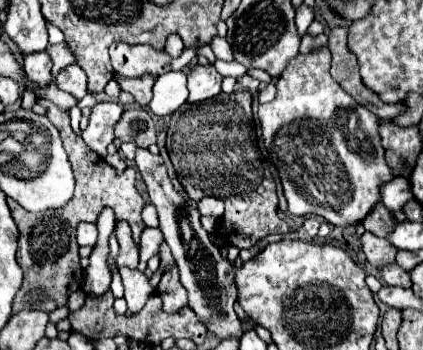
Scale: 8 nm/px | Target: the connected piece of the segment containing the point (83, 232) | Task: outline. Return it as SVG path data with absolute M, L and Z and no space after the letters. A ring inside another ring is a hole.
M82 223L82 225L78 225L78 243L80 245L94 247L96 237L98 237L98 229L96 229L94 223Z

